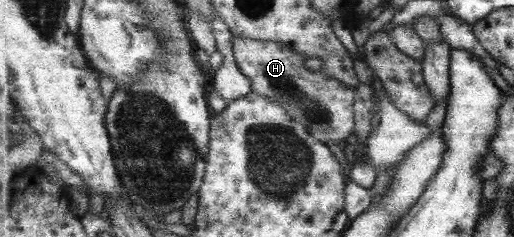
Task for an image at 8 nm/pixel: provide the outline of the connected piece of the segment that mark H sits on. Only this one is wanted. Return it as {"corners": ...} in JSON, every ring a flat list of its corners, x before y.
{"corners":[[235,37,234,56,236,56,236,64,242,74,252,82,252,93,264,97,268,101,276,102,288,113,288,116,291,116,292,120,298,124,307,125,308,132,311,132,312,136,323,141,324,144,334,142,336,145,340,145,343,140,352,136,354,104,356,104,356,98,359,98,357,88,348,88,341,80,324,74,322,69,318,72,308,70,304,56,298,56,298,52,294,52,290,46,280,44,280,42]]}

